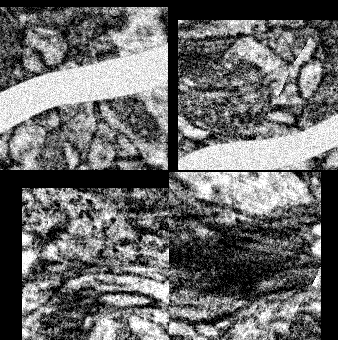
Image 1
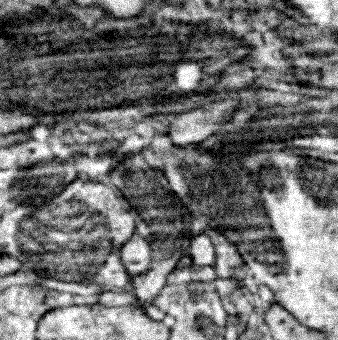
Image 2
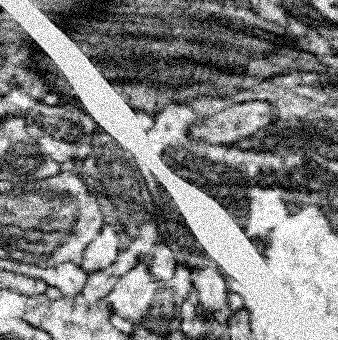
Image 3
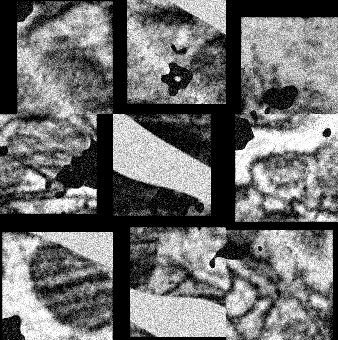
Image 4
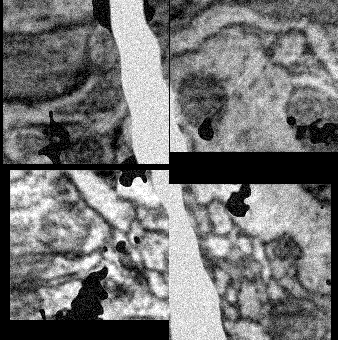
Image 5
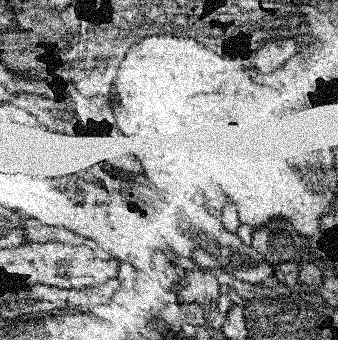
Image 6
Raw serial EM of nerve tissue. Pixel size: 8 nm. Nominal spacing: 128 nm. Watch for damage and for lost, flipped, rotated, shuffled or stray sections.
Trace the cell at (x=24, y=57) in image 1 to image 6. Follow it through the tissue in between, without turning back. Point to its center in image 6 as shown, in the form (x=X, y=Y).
(x=211, y=191)

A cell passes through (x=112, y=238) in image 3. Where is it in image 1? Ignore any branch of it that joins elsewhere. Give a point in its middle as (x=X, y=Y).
(x=312, y=74)

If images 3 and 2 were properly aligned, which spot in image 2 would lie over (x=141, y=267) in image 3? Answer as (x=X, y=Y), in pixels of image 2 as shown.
(x=185, y=253)

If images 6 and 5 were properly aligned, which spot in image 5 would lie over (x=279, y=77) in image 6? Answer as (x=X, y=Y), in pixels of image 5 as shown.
(x=309, y=61)

